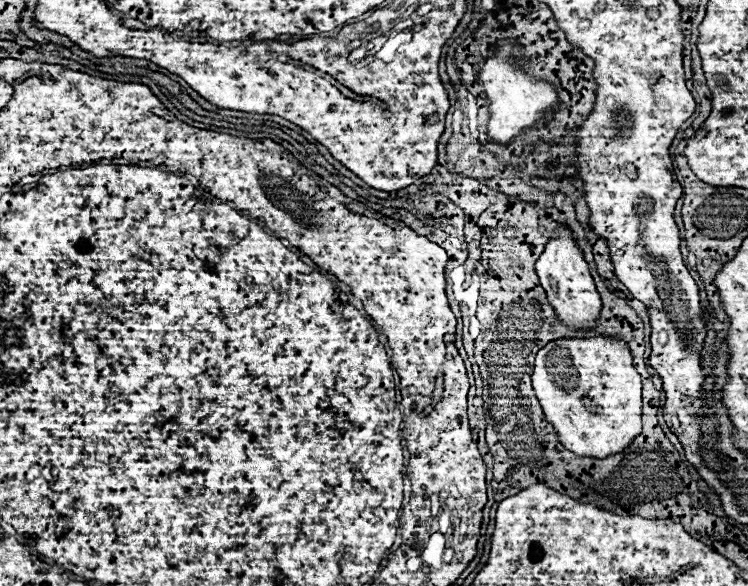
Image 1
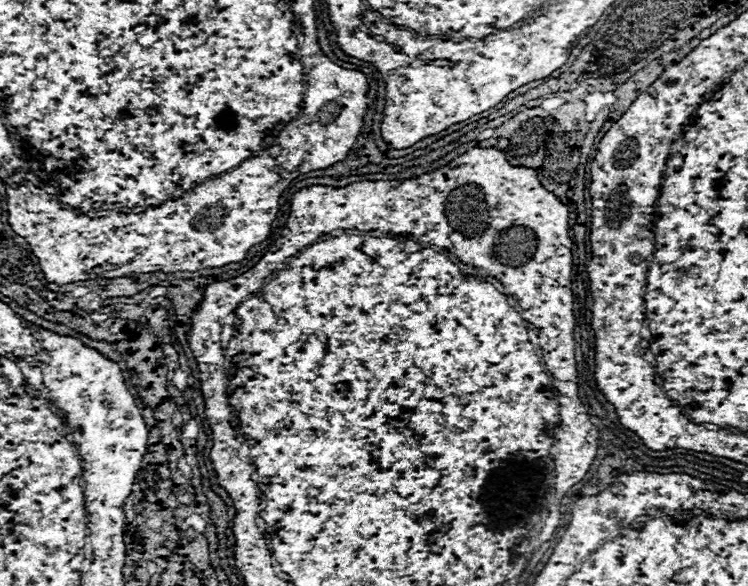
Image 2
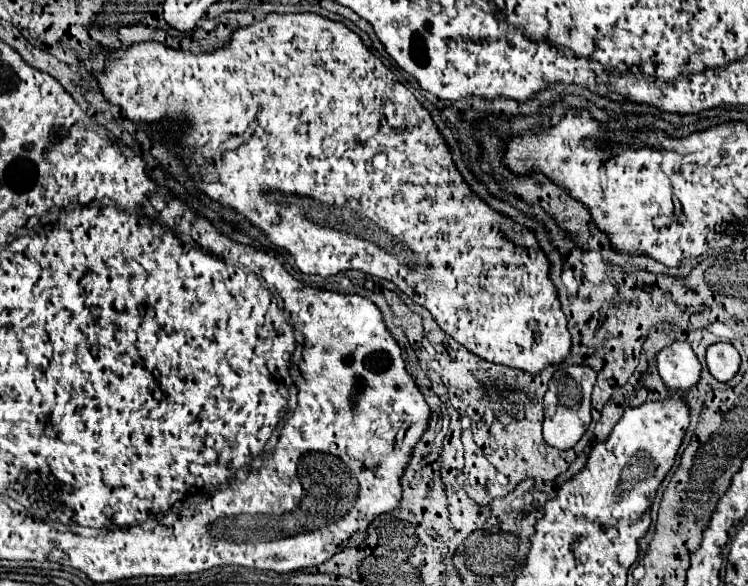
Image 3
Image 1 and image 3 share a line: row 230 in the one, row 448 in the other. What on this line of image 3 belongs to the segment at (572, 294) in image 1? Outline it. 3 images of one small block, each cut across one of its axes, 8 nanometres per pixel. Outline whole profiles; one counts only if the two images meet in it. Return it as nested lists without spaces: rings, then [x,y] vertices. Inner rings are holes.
[[[568,366],[558,368],[550,380],[548,392],[544,396],[544,440],[546,444],[558,450],[570,450],[588,430],[590,416],[590,398],[596,382],[596,372],[590,366]]]

